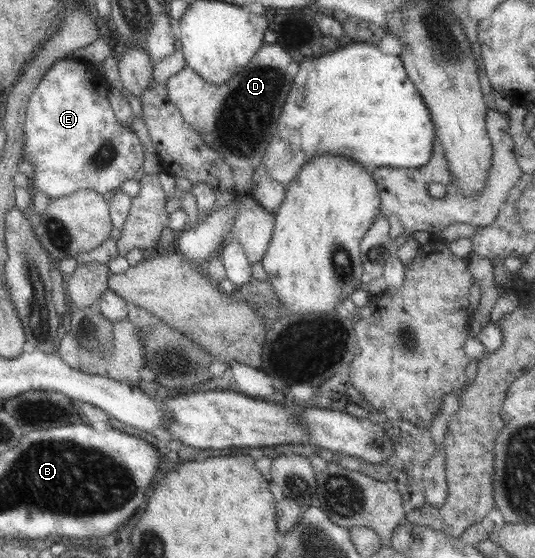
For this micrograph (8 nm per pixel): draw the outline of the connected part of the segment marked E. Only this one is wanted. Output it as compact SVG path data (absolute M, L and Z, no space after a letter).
M67 57L57 59L49 68L42 74L38 85L34 88L34 91L30 94L25 120L23 123L23 159L30 162L32 169L34 170L34 177L32 177L30 192L40 192L44 196L48 197L48 200L56 200L59 196L68 196L78 190L90 190L100 195L103 195L107 191L117 191L122 184L130 179L141 170L143 156L143 145L140 143L136 134L132 132L128 127L122 126L114 116L108 100L106 100L106 93L110 90L110 86L103 77L98 74L95 65L88 61L74 61L69 60Z

